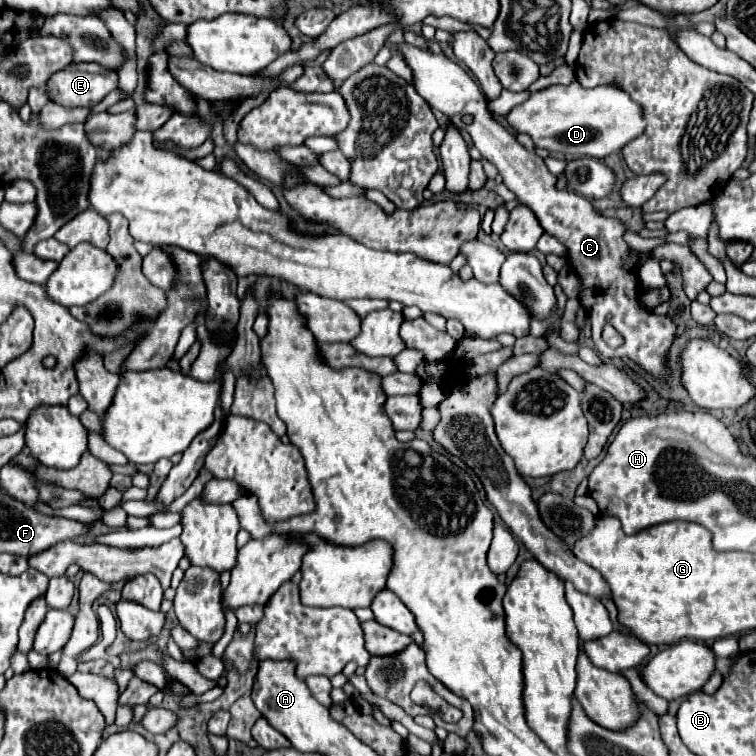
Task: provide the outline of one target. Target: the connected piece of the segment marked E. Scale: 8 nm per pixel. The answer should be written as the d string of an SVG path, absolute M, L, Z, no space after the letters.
M73 62L55 72L45 90L61 106L93 108L117 86L117 70L107 70L95 62Z

